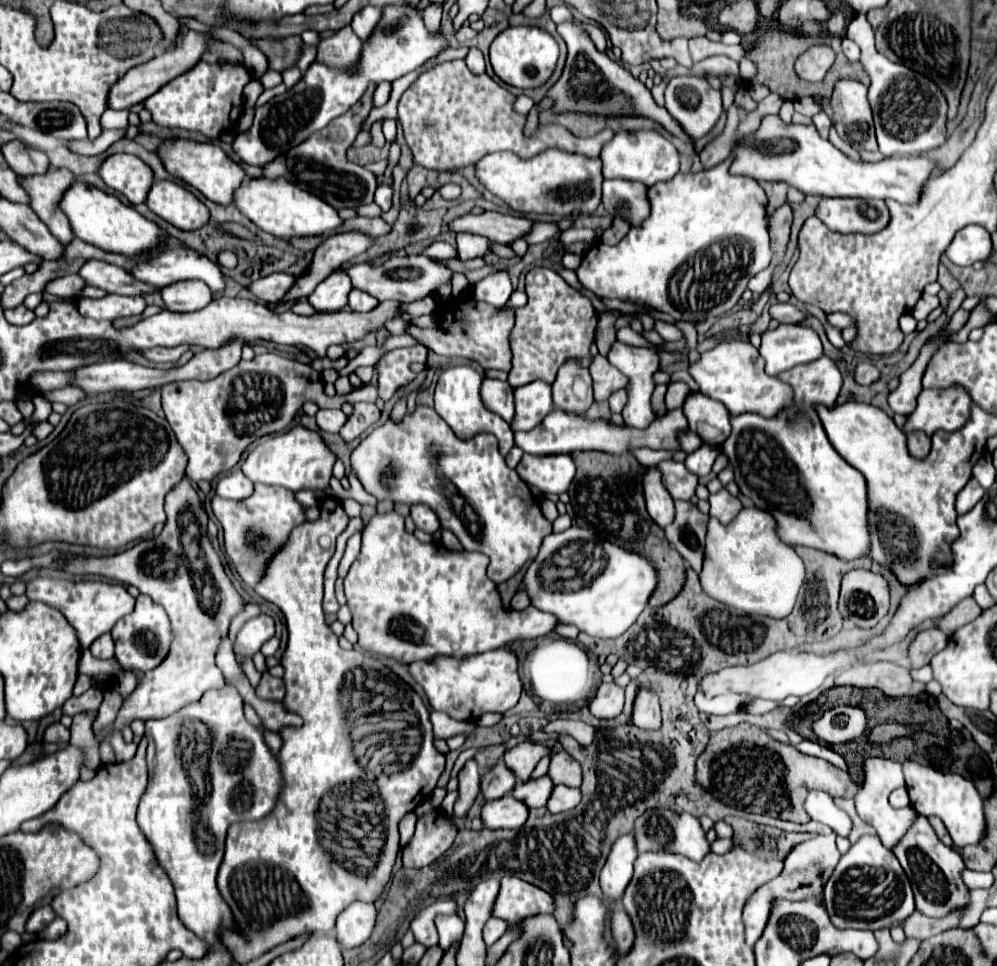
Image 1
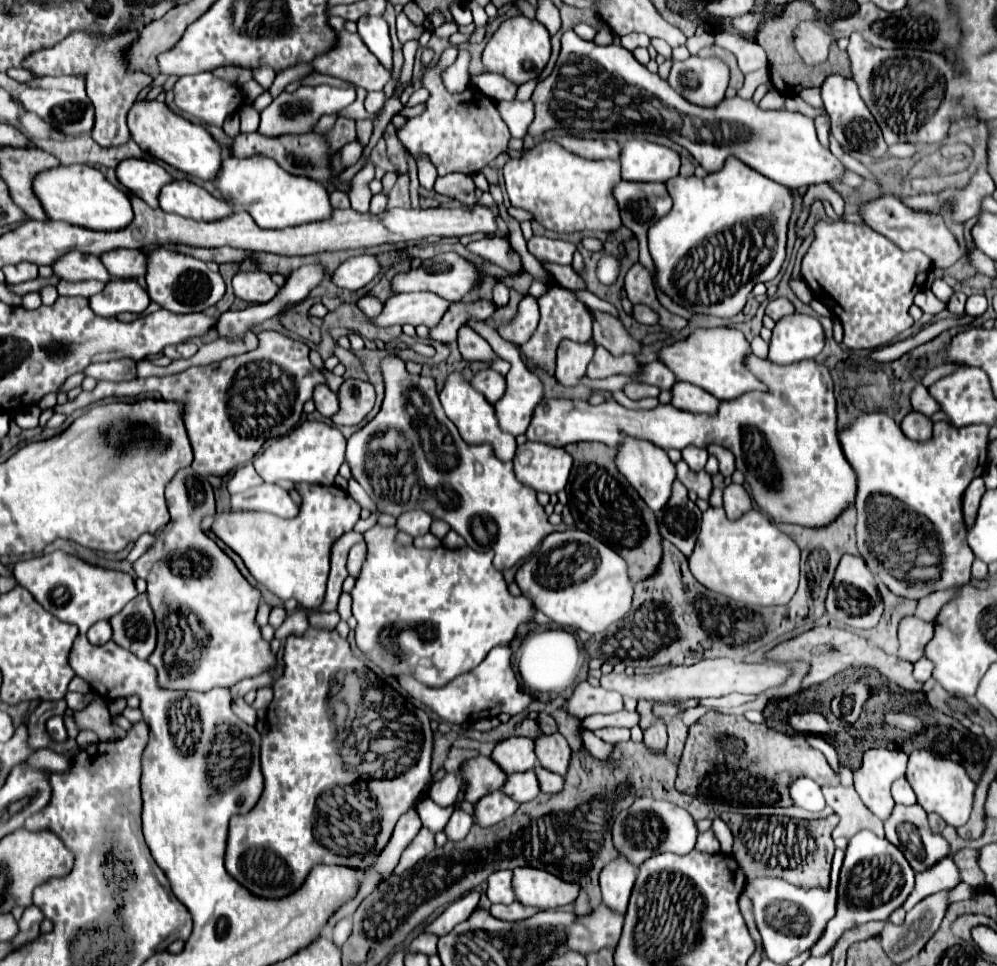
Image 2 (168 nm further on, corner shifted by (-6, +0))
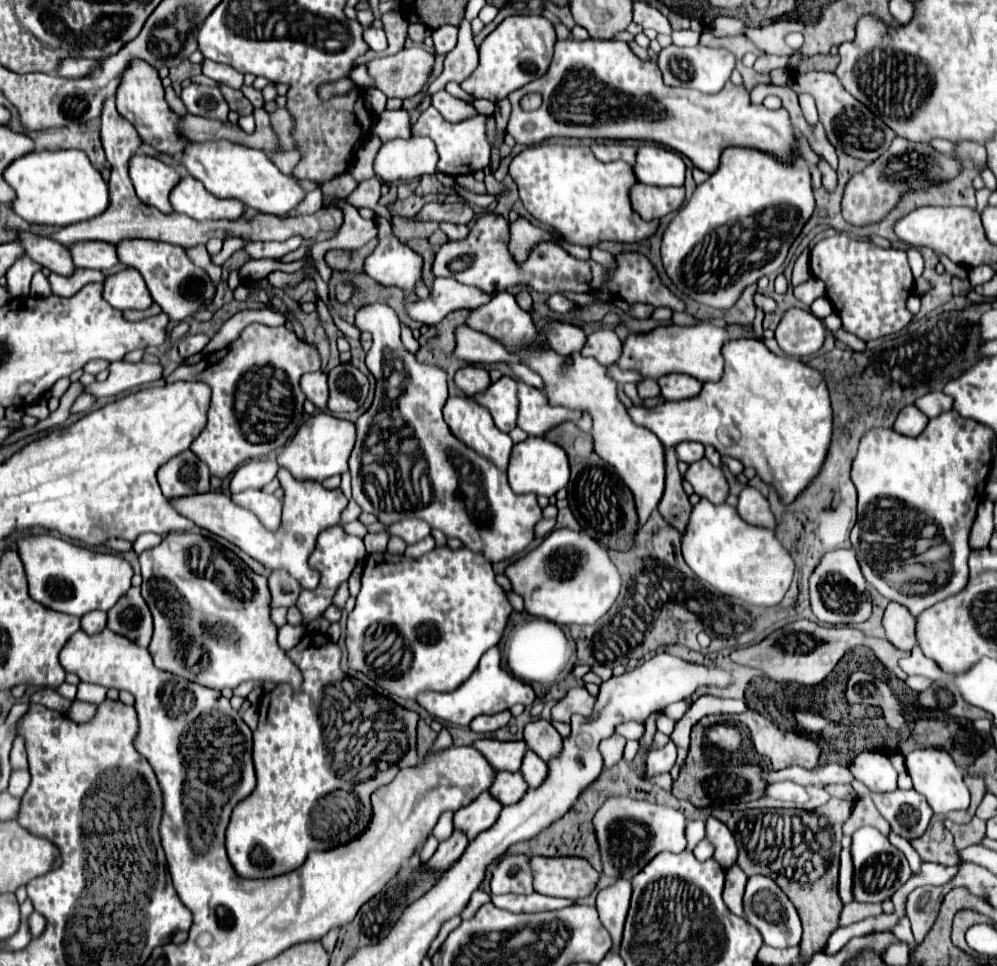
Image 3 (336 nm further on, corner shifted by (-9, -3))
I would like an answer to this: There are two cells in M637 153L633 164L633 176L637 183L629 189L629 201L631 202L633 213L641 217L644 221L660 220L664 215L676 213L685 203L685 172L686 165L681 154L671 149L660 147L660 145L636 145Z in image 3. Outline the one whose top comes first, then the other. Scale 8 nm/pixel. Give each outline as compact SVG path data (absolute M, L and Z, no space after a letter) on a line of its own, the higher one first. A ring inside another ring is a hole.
M636 145L633 176L643 185L681 187L685 182L686 165L681 154L660 145Z
M635 183L629 189L633 213L644 221L660 220L664 215L676 213L685 203L685 187L657 187Z

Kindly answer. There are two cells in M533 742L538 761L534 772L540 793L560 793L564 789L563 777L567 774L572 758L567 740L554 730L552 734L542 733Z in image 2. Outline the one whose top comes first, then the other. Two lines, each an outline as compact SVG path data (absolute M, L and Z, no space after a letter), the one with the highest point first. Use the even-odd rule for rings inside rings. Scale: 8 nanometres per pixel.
M554 730L552 734L542 733L533 742L538 765L564 777L572 758L572 750L564 736Z
M536 765L534 769L540 786L540 793L560 793L564 789L564 780L561 775Z

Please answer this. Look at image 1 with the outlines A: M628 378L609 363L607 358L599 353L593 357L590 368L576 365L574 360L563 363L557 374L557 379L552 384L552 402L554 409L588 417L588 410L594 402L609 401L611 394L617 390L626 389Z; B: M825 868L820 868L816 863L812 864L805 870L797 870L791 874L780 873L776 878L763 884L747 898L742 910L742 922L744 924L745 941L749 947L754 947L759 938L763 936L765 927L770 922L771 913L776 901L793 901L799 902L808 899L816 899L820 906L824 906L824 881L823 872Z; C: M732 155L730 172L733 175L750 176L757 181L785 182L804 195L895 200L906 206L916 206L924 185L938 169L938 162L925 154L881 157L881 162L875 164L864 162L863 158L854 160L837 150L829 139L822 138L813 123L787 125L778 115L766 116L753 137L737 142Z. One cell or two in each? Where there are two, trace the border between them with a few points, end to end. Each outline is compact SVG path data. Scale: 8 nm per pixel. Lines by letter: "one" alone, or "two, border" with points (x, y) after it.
A: two, border (588, 369), (593, 396), (596, 400)
B: one
C: one

